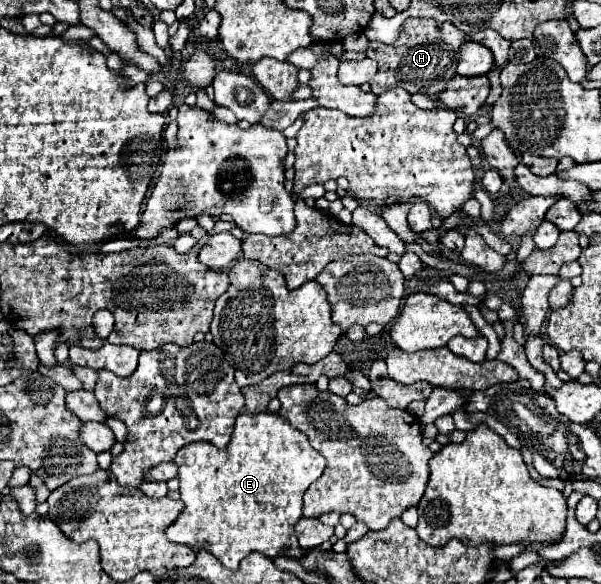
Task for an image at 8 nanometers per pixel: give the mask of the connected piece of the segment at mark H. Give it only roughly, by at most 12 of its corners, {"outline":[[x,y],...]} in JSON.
{"outline":[[407,19],[395,43],[369,43],[371,91],[439,95],[465,33]]}

